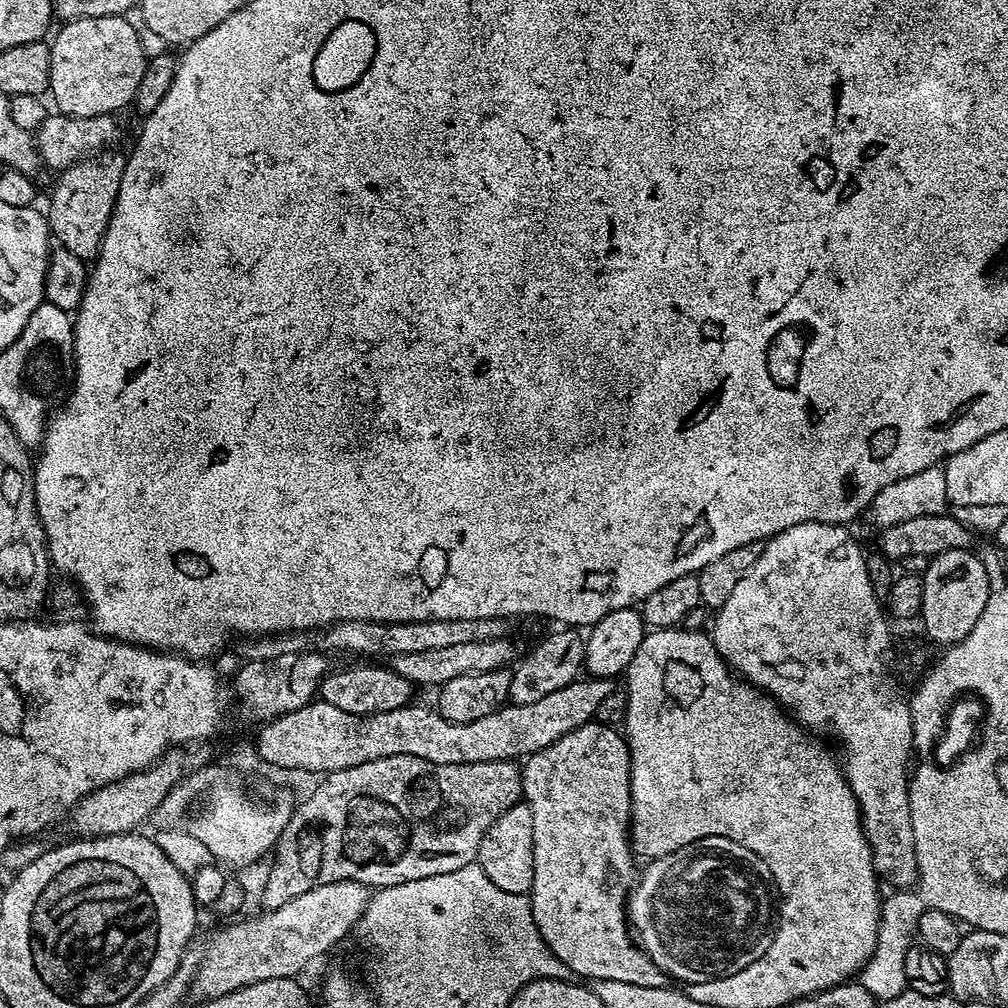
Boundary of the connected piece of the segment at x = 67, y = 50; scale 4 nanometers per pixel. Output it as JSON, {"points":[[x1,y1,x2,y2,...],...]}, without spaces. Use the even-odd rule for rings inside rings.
{"points":[[83,16,77,20,69,20,63,25,64,29,57,34,53,35,50,40,50,47,52,53,50,54,50,82,48,83,50,89,50,97,52,96,51,103,57,104,59,111,65,116,77,116,77,118,90,118,91,116,111,116,119,113,119,108,124,108,133,103,135,98,135,91,138,90,138,84,142,79,143,71,146,70,148,61,144,54,144,47,138,38,138,34,134,30,134,26,126,22,123,16]]}

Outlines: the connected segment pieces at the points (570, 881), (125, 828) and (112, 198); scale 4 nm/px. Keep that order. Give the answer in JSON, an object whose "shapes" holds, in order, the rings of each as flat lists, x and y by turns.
{"shapes":[[[599,722,583,724,578,726,578,730,570,730,570,734,558,738,558,742,554,742,527,757,522,764,522,775,524,777,522,800,523,803,530,806,530,814,534,818,534,882,530,893,532,913,534,914,534,922,538,926,548,949,564,963,573,977,583,978,585,981,589,980,588,982,609,980,610,982,626,982,634,986,665,987,666,977,663,970,658,966,654,966,654,962,644,953,644,949,634,943,634,936,630,931,626,915,630,885,638,876,638,867,636,868,635,860,637,857,634,855,630,839,632,799,630,798,630,754,628,753,627,739,613,725]],[[169,750,150,768,132,772,112,784,95,788,72,809,70,821,75,835,80,838,97,836,122,836,131,833,151,812,155,813,173,787,184,780,184,756,180,750]],[[105,150,79,164,72,164,63,169,60,176,51,185,52,197,46,207,46,219,55,243,61,248,70,250,79,260,95,261,100,252,102,238,108,229,112,211,118,198,118,186,122,186,125,153,117,150]]]}

